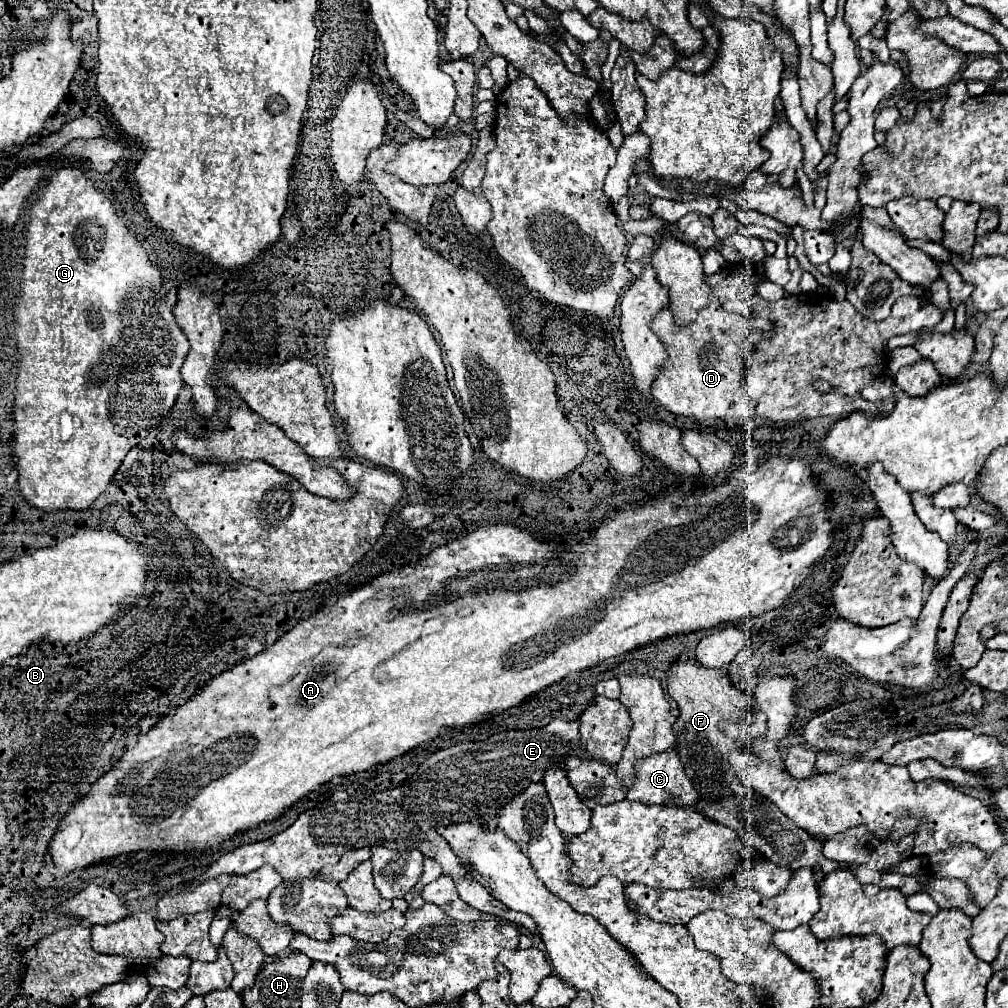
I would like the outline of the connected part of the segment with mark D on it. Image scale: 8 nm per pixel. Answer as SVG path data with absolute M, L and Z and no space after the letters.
M741 260L737 264L727 264L719 274L707 276L707 284L713 288L713 302L699 310L693 324L681 328L673 322L669 308L651 322L651 330L659 336L669 352L669 360L663 364L657 380L653 382L653 398L671 414L693 416L697 420L725 420L725 418L753 418L757 402L751 400L743 386L743 372L739 358L755 352L755 344L765 338L773 328L769 320L747 318L739 314L729 314L719 306L721 298L729 294L741 294L743 300L755 294L753 282L755 268L751 262Z

